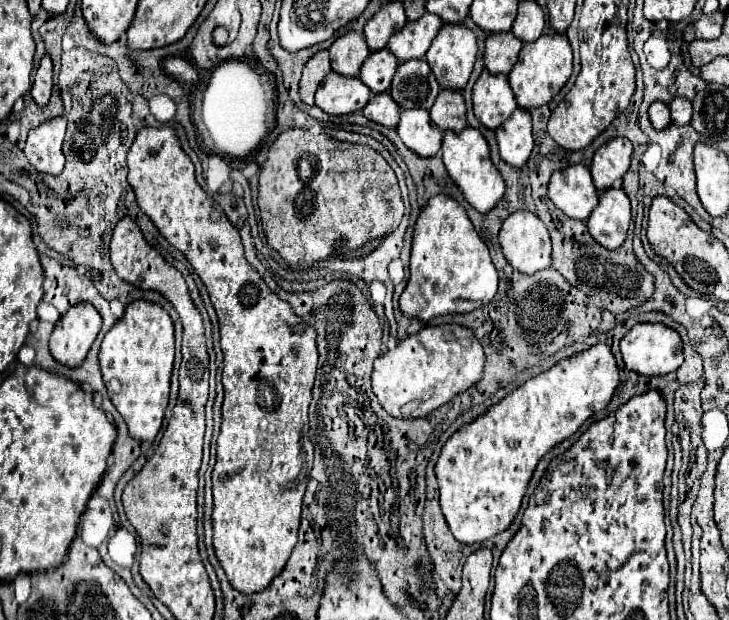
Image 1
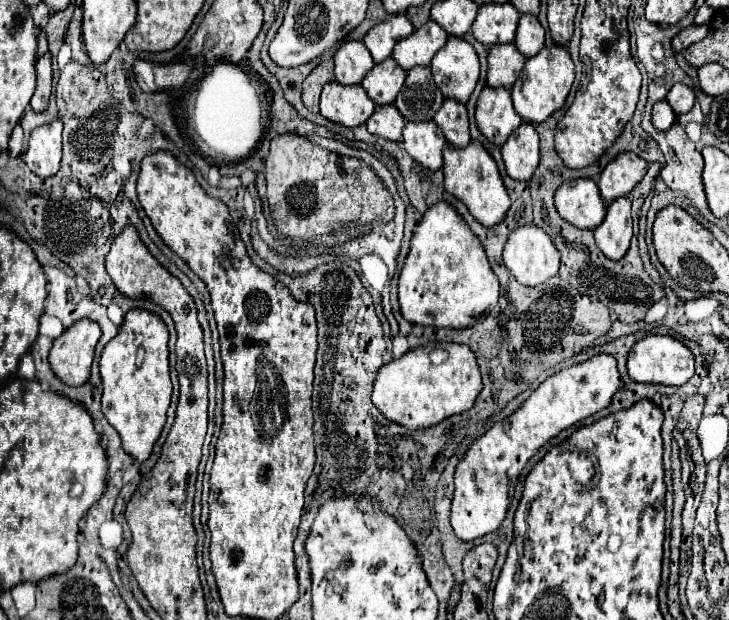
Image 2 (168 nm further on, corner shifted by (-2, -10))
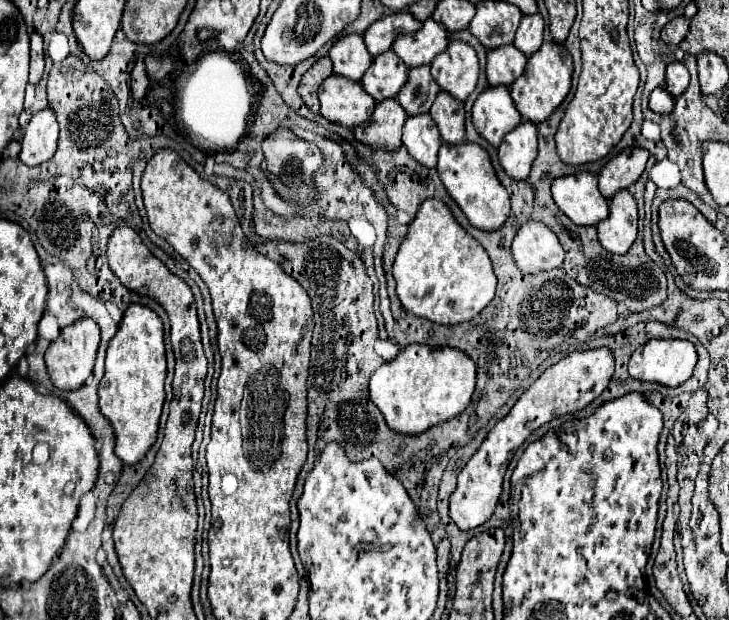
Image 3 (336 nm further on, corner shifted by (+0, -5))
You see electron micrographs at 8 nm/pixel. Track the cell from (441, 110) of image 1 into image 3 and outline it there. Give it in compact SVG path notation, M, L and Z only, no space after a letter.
M440 91L432 109L430 117L440 129L440 135L446 143L464 143L466 131L464 131L464 103L448 95L446 91Z

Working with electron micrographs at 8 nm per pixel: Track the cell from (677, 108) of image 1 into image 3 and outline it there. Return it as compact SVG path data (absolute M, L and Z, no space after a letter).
M672 63L672 67L666 69L666 85L668 85L666 89L674 99L678 99L688 89L688 83L690 75L682 63Z

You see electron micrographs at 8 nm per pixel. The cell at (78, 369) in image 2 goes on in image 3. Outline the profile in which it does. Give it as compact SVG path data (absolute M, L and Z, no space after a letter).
M84 317L84 319L74 321L72 325L64 327L60 331L58 339L52 341L52 345L46 351L46 367L48 367L52 383L60 389L78 389L78 387L82 387L82 383L92 373L98 345L100 345L100 329L94 323L94 319Z

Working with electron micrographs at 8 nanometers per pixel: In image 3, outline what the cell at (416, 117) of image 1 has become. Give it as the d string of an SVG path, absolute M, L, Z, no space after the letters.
M428 113L406 119L402 143L406 145L406 149L418 163L422 163L426 167L436 167L438 149L440 149L442 141L440 141L438 127Z

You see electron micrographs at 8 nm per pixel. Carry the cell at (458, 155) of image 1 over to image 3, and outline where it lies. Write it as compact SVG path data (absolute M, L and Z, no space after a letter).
M468 141L462 145L444 143L438 151L436 169L448 193L460 205L460 209L464 211L464 215L474 227L484 231L494 231L508 219L508 213L510 213L508 191L498 181L486 149L482 149L478 143L468 143Z

